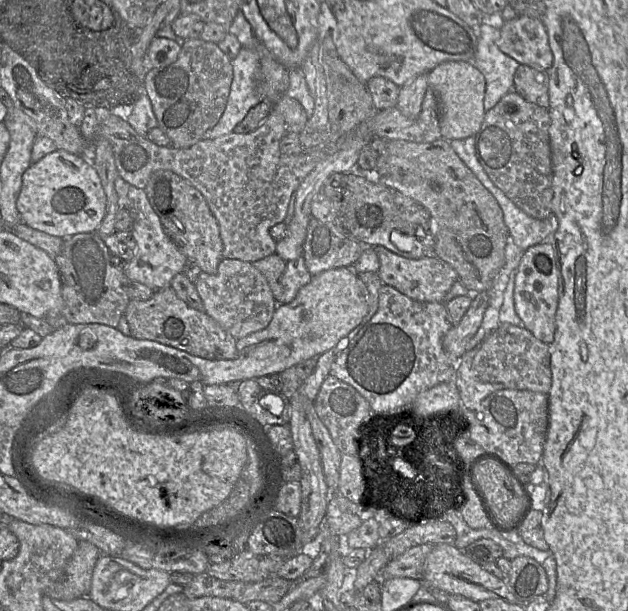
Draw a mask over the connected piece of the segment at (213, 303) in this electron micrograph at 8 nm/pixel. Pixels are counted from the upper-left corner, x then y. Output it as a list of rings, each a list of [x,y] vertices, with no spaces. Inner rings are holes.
[[[221,259],[215,274],[202,271],[195,287],[206,313],[237,340],[266,328],[278,305],[265,276],[250,262],[238,259]]]

